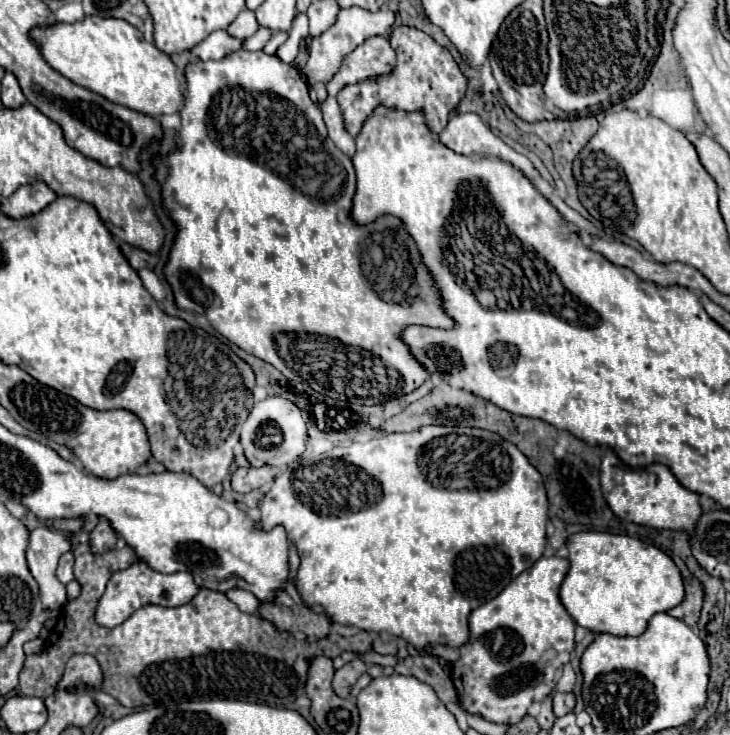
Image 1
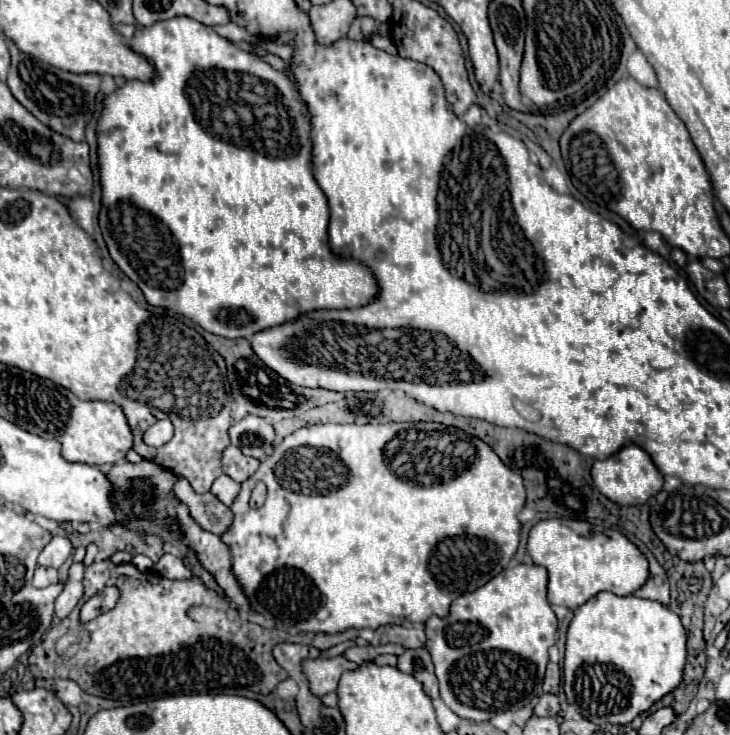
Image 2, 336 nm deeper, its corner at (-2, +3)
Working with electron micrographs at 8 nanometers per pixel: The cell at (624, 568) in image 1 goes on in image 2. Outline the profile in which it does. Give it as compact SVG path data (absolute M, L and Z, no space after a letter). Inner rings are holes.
M552 518L530 530L528 556L548 570L548 602L576 610L602 590L630 596L650 578L646 556L624 534L612 528L592 526L584 520Z

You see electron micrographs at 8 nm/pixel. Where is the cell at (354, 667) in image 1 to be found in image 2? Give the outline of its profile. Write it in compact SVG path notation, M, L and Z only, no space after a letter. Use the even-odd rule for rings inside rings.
M344 656L334 658L316 658L316 660L304 660L304 672L310 682L310 690L314 696L324 696L328 692L334 692L338 688L338 680L344 672L356 670L358 664L346 660Z

